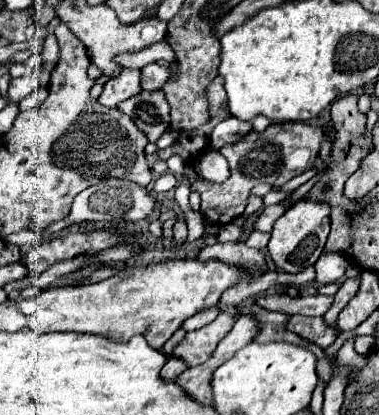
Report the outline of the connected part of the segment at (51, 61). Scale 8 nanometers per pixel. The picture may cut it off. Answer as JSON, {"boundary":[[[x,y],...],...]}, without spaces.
{"boundary":[[[55,18],[48,25],[48,35],[45,38],[45,45],[43,45],[43,69],[47,73],[51,73],[57,65],[57,57],[59,57],[59,47],[57,47],[57,39],[55,39],[54,29],[60,23],[59,19]]]}

